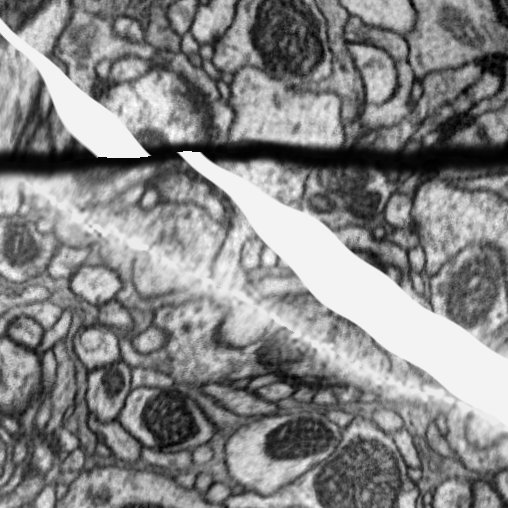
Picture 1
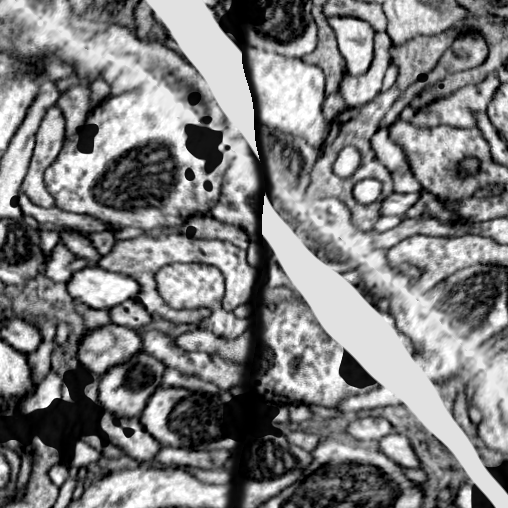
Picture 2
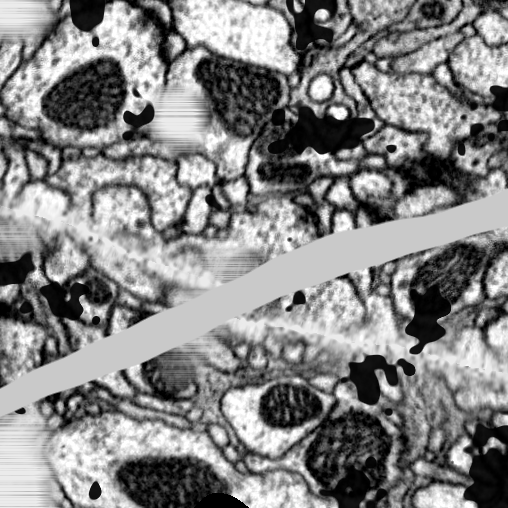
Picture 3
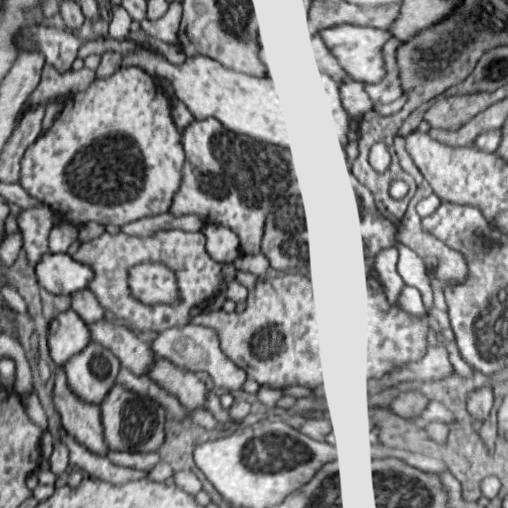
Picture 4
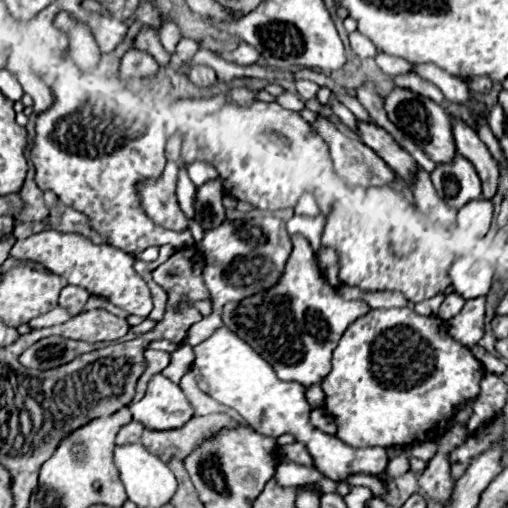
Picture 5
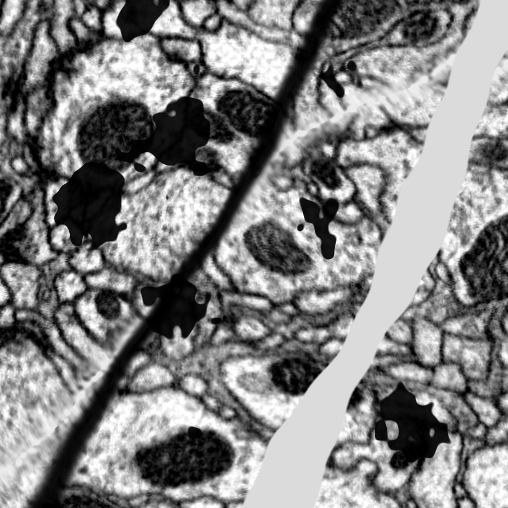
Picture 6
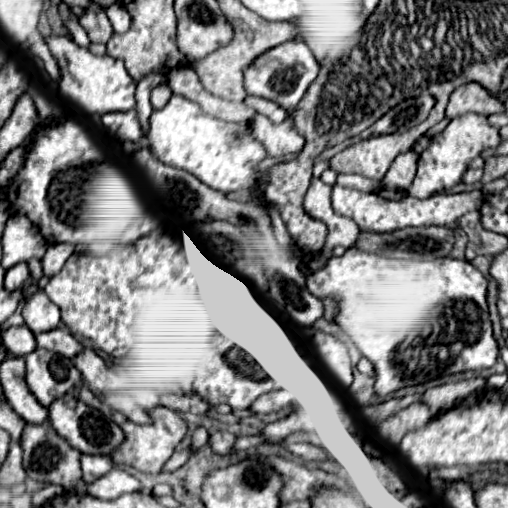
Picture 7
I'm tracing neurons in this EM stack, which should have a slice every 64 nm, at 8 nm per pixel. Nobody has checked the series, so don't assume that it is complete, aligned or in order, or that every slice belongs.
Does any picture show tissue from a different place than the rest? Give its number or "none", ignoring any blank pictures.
none

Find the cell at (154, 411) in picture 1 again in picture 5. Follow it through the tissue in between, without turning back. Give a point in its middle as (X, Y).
(425, 122)

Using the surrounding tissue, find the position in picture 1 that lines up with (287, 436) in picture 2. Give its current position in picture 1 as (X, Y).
(328, 415)

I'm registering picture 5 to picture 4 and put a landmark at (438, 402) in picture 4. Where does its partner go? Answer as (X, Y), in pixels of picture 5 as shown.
(179, 67)

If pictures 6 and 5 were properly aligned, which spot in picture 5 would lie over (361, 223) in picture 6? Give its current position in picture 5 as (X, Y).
(193, 166)

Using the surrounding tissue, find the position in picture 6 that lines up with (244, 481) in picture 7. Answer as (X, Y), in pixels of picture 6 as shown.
(285, 379)

